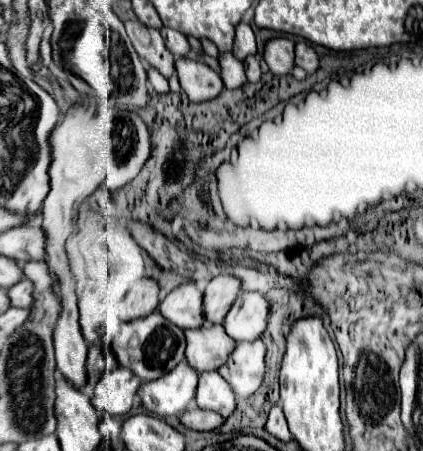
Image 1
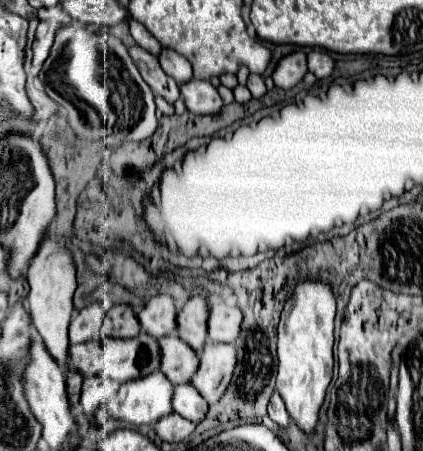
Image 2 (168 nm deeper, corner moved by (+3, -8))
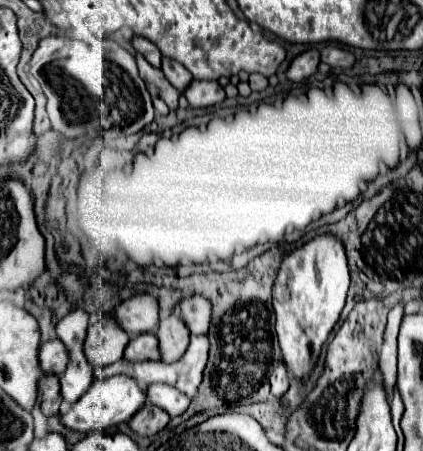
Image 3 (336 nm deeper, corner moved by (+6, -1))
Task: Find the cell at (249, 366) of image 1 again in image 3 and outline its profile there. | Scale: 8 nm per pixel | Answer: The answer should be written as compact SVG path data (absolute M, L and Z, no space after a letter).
M191 335L191 343L185 351L185 355L175 361L175 363L131 363L131 361L117 361L113 365L107 365L111 367L111 375L117 375L117 373L123 373L123 375L129 375L133 377L135 381L139 381L141 387L147 387L151 383L167 383L179 391L183 391L185 395L189 397L195 397L197 393L197 387L201 385L201 379L203 379L203 371L207 367L207 359L209 359L209 339L205 335Z

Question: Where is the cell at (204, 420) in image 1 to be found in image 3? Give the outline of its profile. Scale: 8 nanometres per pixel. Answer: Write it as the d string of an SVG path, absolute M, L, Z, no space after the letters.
M145 403L145 407L141 411L137 411L137 415L129 421L129 425L139 435L157 435L161 429L167 427L169 421L171 421L169 413L165 413L157 405Z

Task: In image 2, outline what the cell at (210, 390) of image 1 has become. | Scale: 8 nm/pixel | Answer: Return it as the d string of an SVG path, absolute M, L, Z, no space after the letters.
M180 384L172 392L172 412L190 422L200 422L208 412L208 404L190 384Z

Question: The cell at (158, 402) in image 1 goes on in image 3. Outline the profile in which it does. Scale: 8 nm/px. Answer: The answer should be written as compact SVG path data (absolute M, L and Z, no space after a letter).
M113 375L109 379L99 379L93 383L93 387L81 397L77 403L73 403L71 411L61 415L63 425L67 425L73 431L105 431L113 425L119 425L123 421L129 421L141 405L147 403L147 391L139 387L139 383L133 377L127 375Z

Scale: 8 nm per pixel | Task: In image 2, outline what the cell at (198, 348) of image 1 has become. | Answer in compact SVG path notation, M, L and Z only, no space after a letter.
M166 336L158 340L160 344L160 372L168 376L172 384L186 384L198 368L198 358L194 350L184 344L178 336Z

